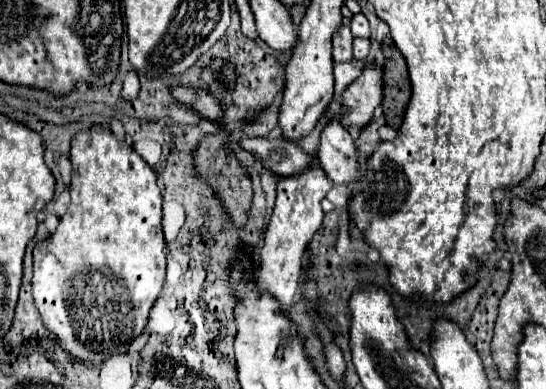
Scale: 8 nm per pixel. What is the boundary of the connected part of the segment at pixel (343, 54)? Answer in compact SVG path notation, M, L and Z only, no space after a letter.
M341 26L333 36L333 58L335 62L351 62L353 60L353 34L347 26Z

